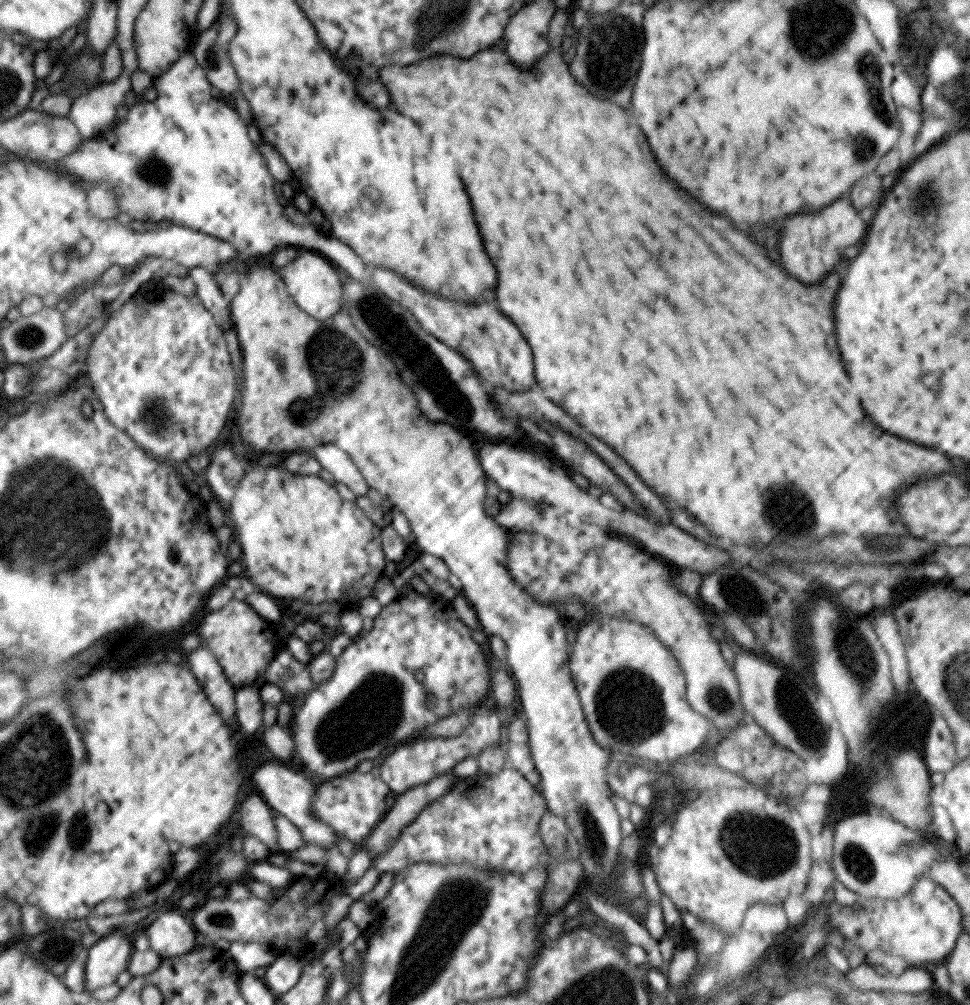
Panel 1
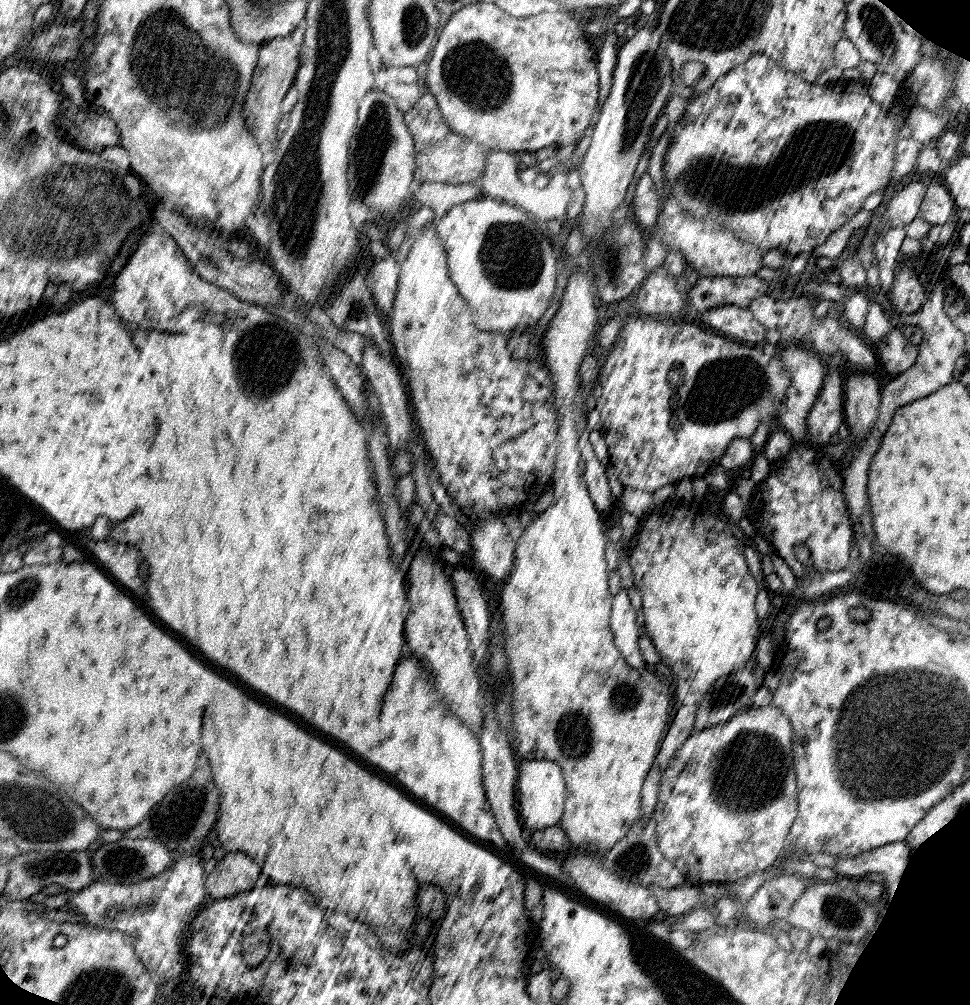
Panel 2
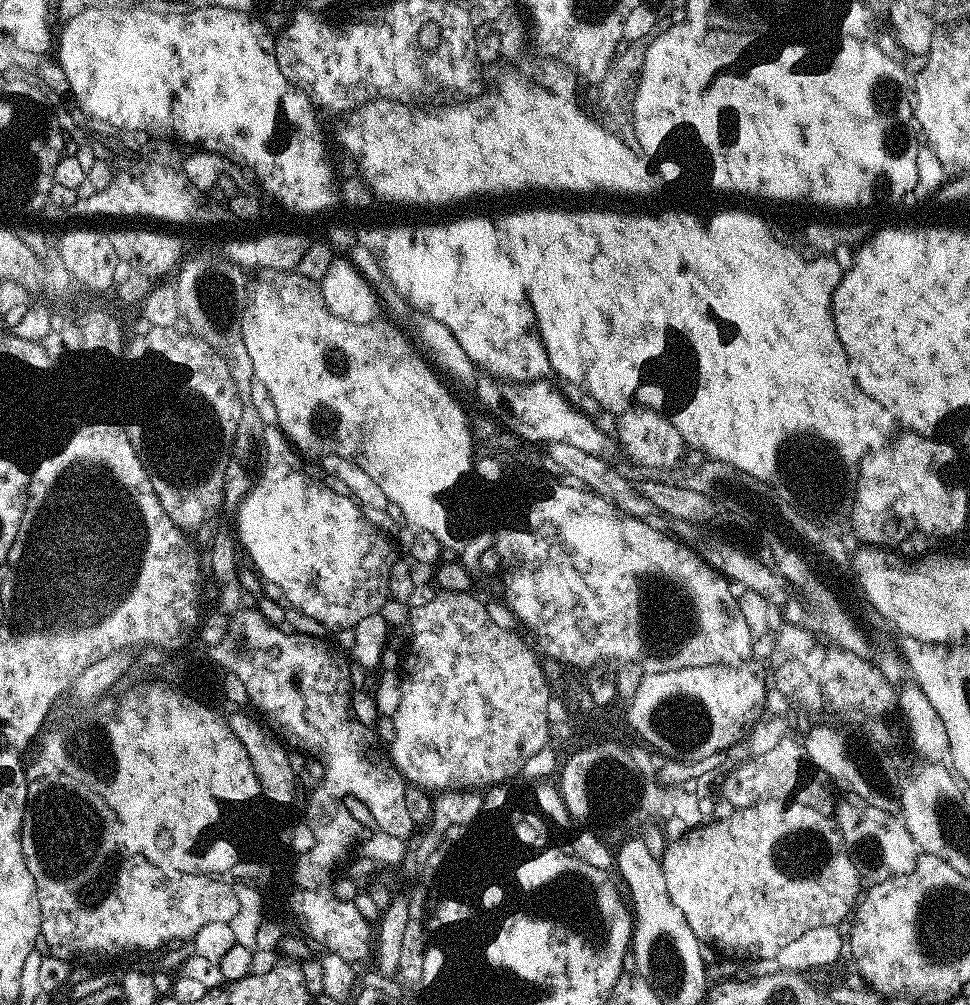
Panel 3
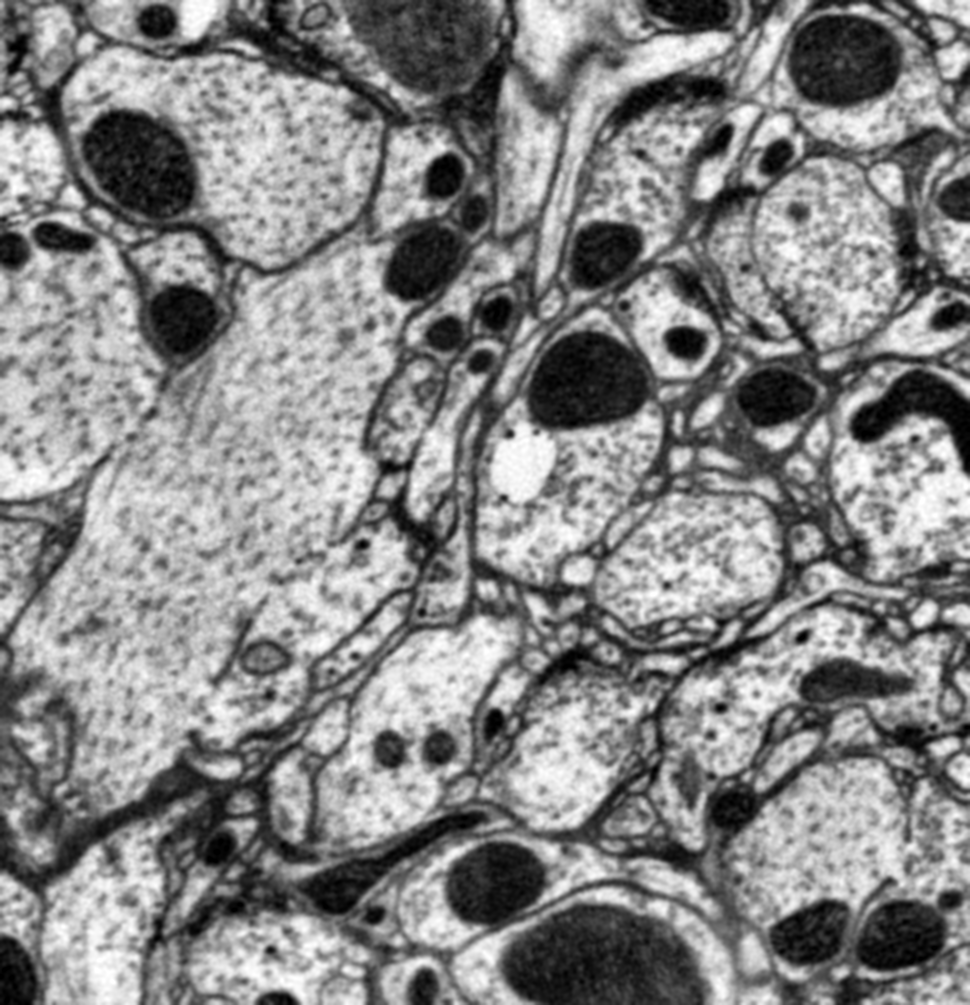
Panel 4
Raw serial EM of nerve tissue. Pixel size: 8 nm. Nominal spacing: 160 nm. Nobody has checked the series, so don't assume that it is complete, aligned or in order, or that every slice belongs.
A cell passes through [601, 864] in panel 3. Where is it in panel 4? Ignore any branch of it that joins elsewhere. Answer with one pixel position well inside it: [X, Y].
[817, 440]

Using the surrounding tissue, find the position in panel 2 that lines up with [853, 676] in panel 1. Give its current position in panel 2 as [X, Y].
[304, 168]

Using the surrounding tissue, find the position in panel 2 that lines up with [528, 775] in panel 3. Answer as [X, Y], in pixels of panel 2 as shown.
[663, 299]

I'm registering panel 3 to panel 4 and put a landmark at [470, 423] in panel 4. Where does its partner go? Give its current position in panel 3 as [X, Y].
[637, 490]

